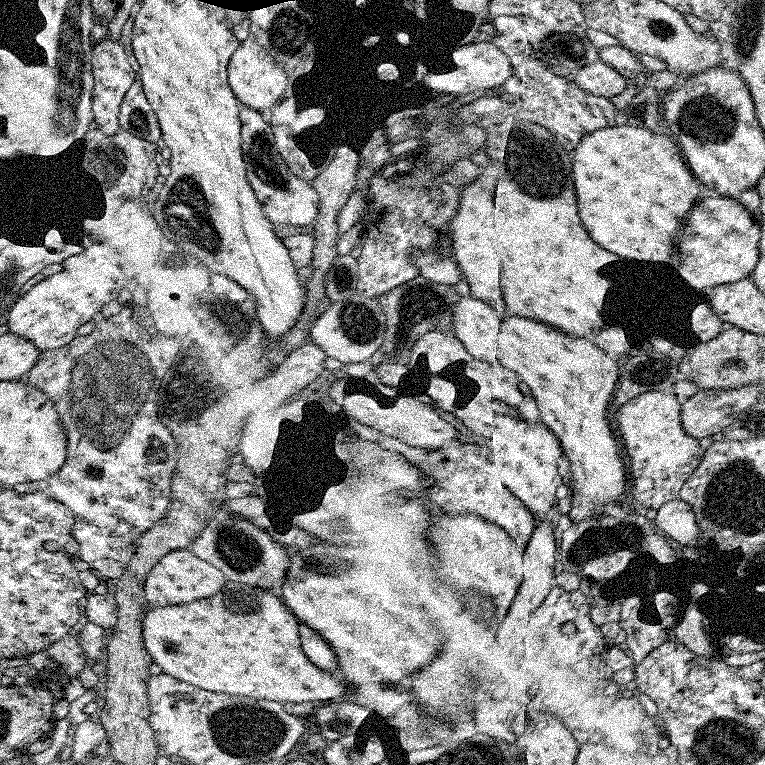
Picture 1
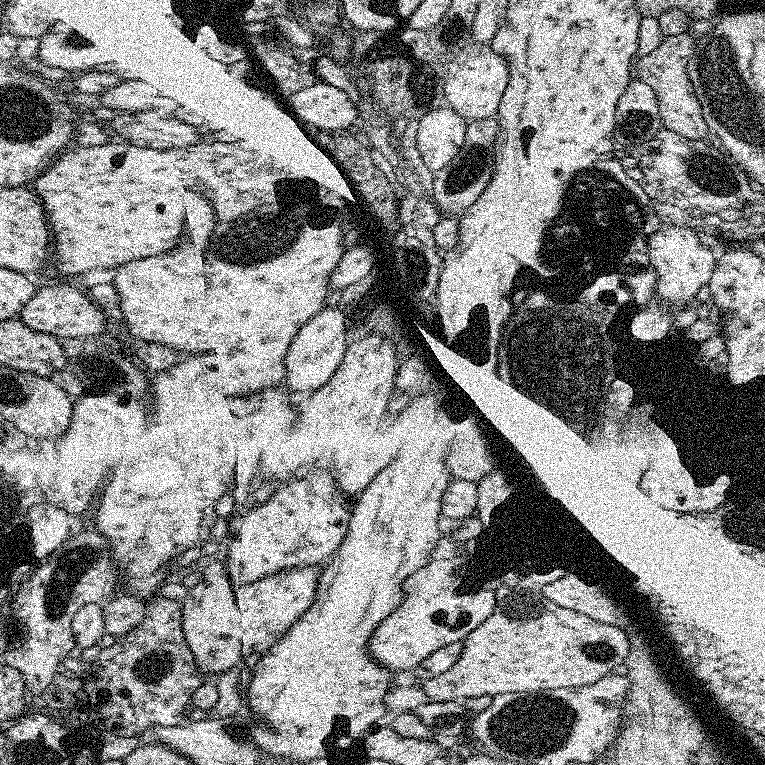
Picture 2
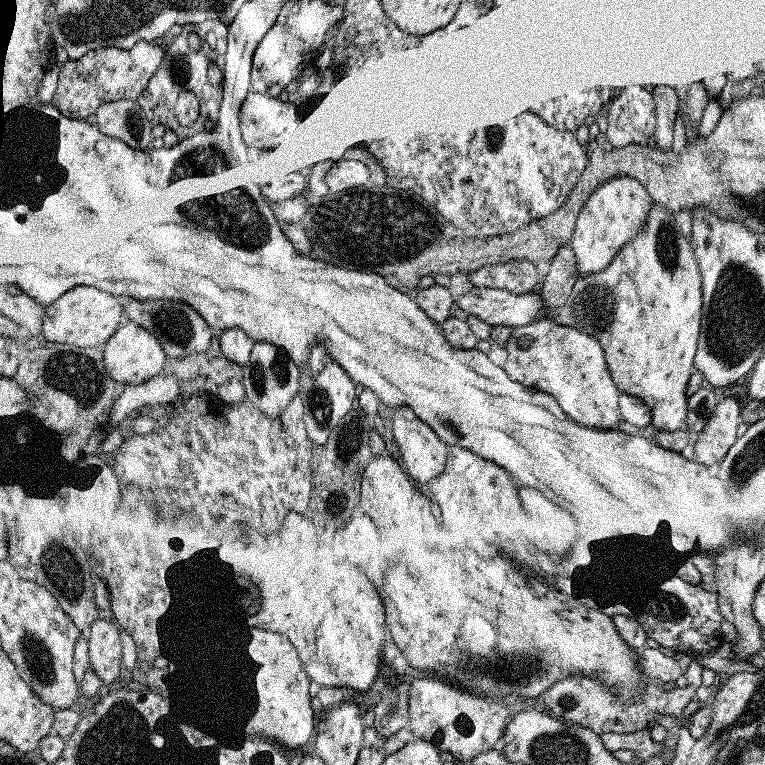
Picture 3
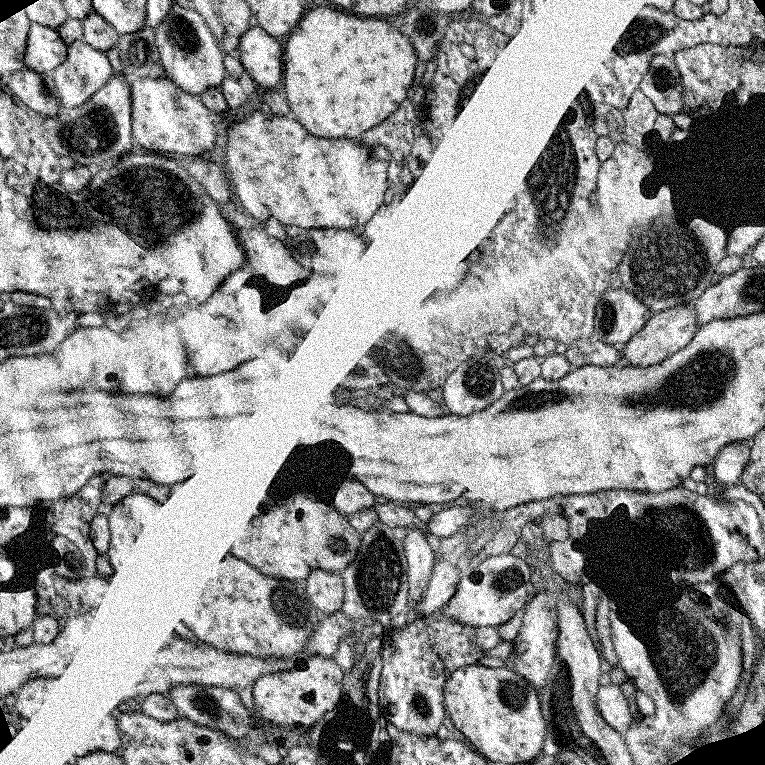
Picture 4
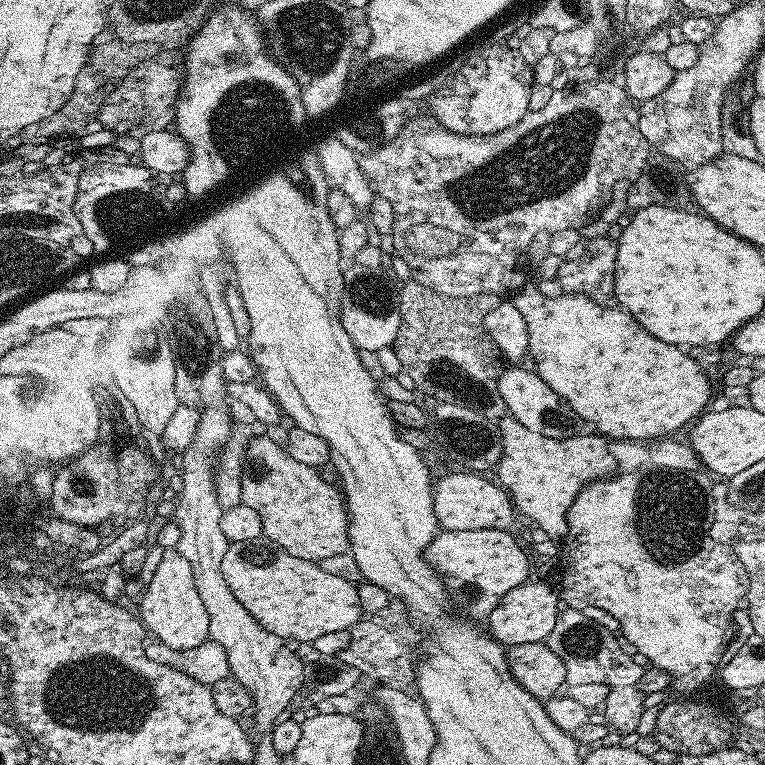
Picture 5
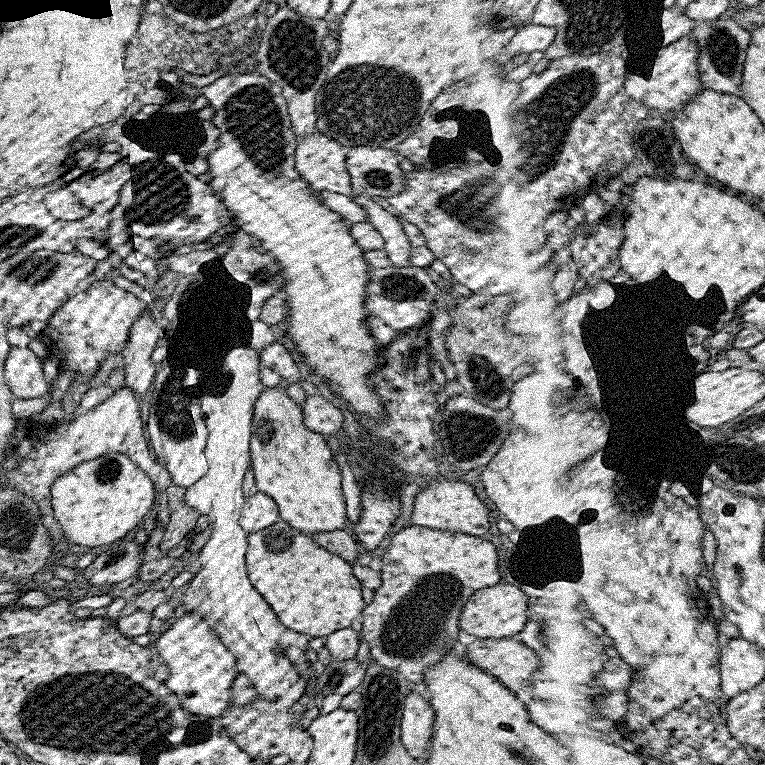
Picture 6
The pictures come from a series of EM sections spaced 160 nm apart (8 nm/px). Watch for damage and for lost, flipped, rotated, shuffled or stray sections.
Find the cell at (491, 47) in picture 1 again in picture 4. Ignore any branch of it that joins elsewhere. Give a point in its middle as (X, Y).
(624, 185)

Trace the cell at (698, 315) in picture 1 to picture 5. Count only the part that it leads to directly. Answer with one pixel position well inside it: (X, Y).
(764, 338)

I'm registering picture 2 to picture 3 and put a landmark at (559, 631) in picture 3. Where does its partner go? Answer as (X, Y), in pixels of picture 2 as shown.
(136, 562)

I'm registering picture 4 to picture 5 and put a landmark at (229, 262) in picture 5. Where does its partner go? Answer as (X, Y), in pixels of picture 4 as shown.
(544, 490)

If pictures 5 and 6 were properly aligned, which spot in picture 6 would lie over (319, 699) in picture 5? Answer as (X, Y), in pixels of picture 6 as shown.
(331, 699)

